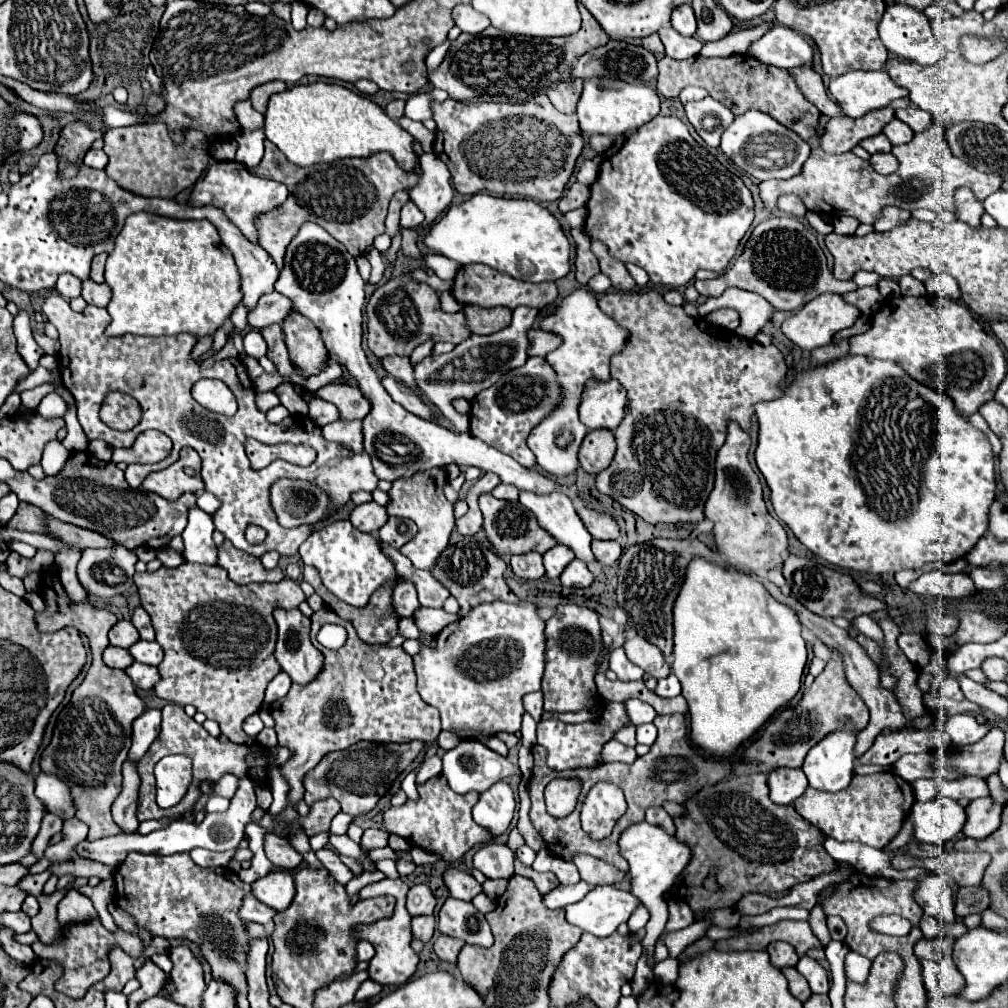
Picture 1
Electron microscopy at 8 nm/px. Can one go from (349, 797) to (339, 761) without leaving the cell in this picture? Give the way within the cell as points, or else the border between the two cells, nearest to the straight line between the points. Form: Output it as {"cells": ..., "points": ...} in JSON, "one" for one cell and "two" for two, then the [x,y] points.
{"cells":"one","points":[[348,797]]}

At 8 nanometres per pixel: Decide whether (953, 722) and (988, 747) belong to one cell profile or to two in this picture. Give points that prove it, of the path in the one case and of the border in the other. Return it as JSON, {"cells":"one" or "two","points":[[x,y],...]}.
{"cells":"two","points":[[953,746],[969,745],[974,744],[975,742],[980,742],[983,738],[987,737],[987,734],[990,733],[990,731],[994,729],[996,725]]}

